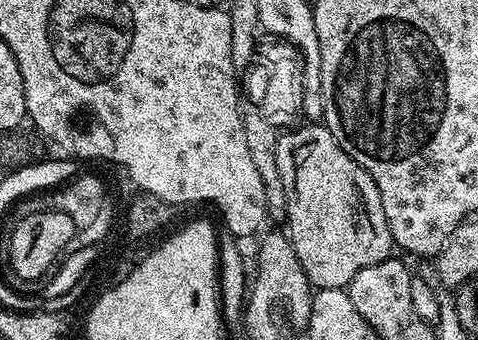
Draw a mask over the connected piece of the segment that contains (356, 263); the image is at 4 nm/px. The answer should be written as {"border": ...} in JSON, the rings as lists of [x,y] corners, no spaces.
{"border":[[[319,122],[304,123],[304,128],[300,126],[292,127],[290,130],[280,136],[277,146],[275,147],[275,157],[277,158],[277,170],[281,174],[281,182],[285,186],[285,198],[287,199],[287,219],[285,221],[285,232],[291,239],[293,250],[296,251],[298,262],[301,264],[302,270],[308,276],[308,282],[316,289],[320,288],[341,288],[346,289],[347,283],[355,274],[365,270],[365,266],[377,266],[377,262],[388,259],[393,252],[393,241],[389,234],[389,222],[385,222],[385,210],[381,210],[381,194],[377,190],[377,186],[373,182],[373,178],[364,168],[357,162],[353,162],[353,158],[349,158],[349,154],[345,154],[345,150],[341,150],[341,146],[337,142],[337,138],[333,138],[331,131]]]}

